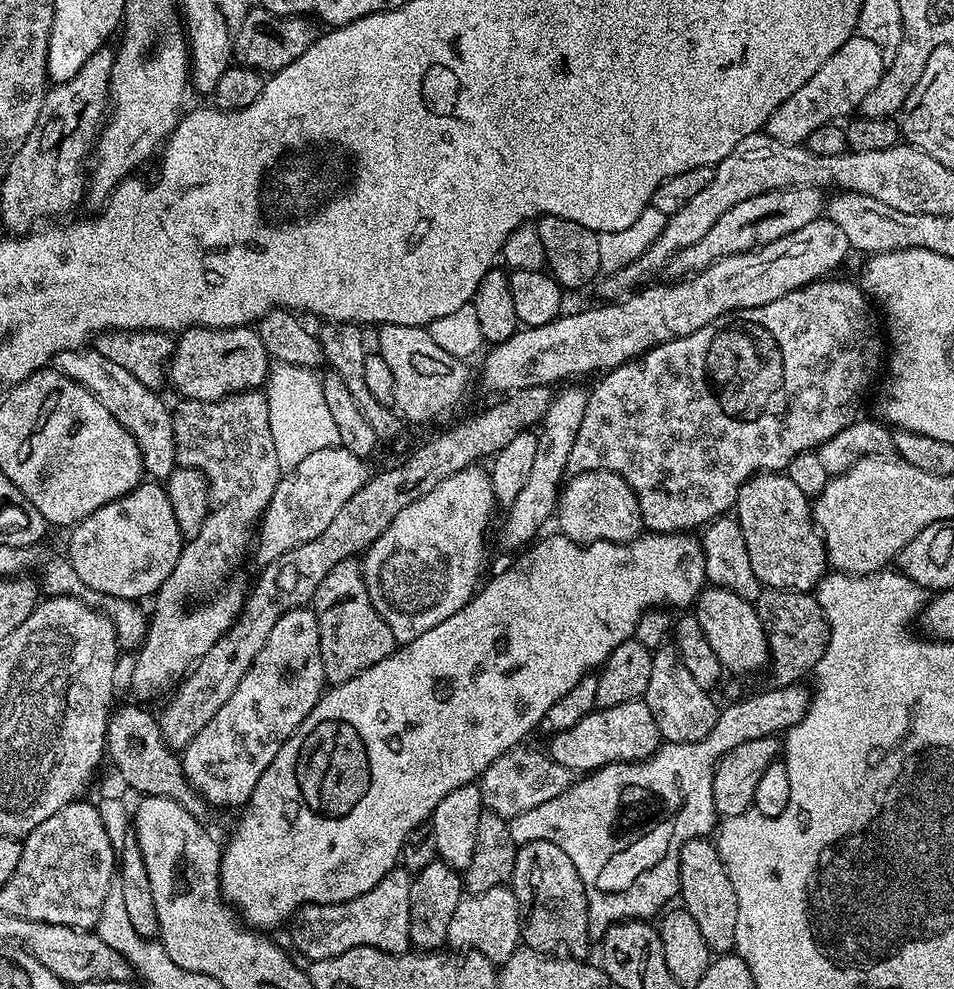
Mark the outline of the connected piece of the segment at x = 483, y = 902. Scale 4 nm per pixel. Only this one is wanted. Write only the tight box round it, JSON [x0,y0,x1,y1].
[447,887,520,966]

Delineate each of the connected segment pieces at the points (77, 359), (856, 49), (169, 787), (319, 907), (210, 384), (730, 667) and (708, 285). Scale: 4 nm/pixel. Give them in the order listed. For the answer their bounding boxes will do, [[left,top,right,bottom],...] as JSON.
[[54,346,178,481],[766,34,885,145],[104,704,206,817],[291,866,410,960],[166,326,270,400],[694,586,769,673],[480,218,850,394]]

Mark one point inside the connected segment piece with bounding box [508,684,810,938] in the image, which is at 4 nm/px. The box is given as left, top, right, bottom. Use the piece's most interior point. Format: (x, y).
(615, 822)

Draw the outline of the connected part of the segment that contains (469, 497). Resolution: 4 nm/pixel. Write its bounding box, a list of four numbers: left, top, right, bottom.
[363,466,498,645]

